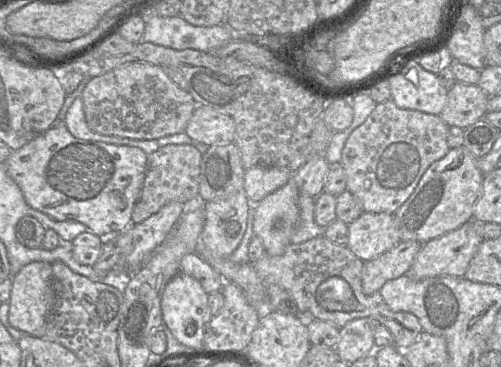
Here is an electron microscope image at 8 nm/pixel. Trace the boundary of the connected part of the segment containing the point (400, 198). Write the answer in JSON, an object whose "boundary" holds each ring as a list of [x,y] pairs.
{"boundary":[[[392,99],[377,104],[343,147],[340,163],[346,174],[346,190],[359,199],[364,212],[395,214],[428,167],[450,150],[449,128],[440,115],[401,109]]]}

